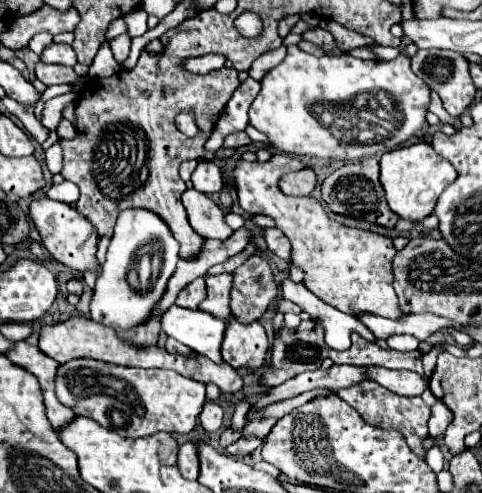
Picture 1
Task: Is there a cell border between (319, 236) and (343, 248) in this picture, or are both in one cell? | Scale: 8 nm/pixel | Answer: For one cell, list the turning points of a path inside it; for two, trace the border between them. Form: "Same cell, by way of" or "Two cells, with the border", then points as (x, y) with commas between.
Same cell, by way of (331, 254)

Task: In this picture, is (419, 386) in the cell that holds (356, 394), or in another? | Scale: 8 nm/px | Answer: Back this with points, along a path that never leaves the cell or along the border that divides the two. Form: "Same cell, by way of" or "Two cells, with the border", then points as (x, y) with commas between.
Two cells, with the border (366, 380), (374, 381), (376, 384), (385, 387), (385, 389), (403, 397), (421, 396)

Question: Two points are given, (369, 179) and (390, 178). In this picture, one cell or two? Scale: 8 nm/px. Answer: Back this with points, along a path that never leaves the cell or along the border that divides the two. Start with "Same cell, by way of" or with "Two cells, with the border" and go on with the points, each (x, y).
Two cells, with the border (379, 158), (379, 179), (385, 192), (385, 199), (389, 204), (389, 209), (391, 209), (391, 211), (395, 213), (395, 215), (398, 215), (400, 218)

